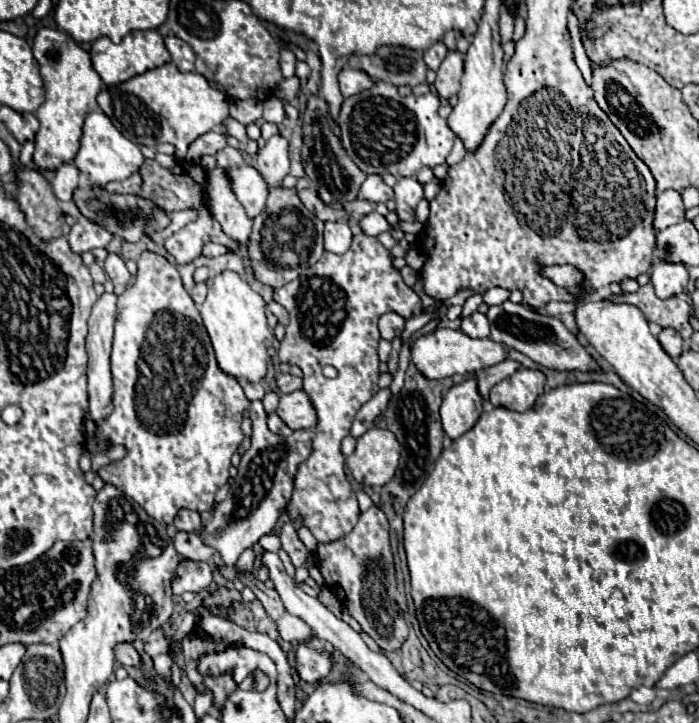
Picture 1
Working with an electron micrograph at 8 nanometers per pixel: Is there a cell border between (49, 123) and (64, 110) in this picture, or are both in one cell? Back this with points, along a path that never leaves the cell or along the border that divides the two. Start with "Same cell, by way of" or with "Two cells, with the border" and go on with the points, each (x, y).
Same cell, by way of (57, 116)

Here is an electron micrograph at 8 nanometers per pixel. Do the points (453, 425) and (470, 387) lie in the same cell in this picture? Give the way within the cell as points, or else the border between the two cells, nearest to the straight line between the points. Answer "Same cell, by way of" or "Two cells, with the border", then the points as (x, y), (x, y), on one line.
Same cell, by way of (457, 417), (452, 394)

